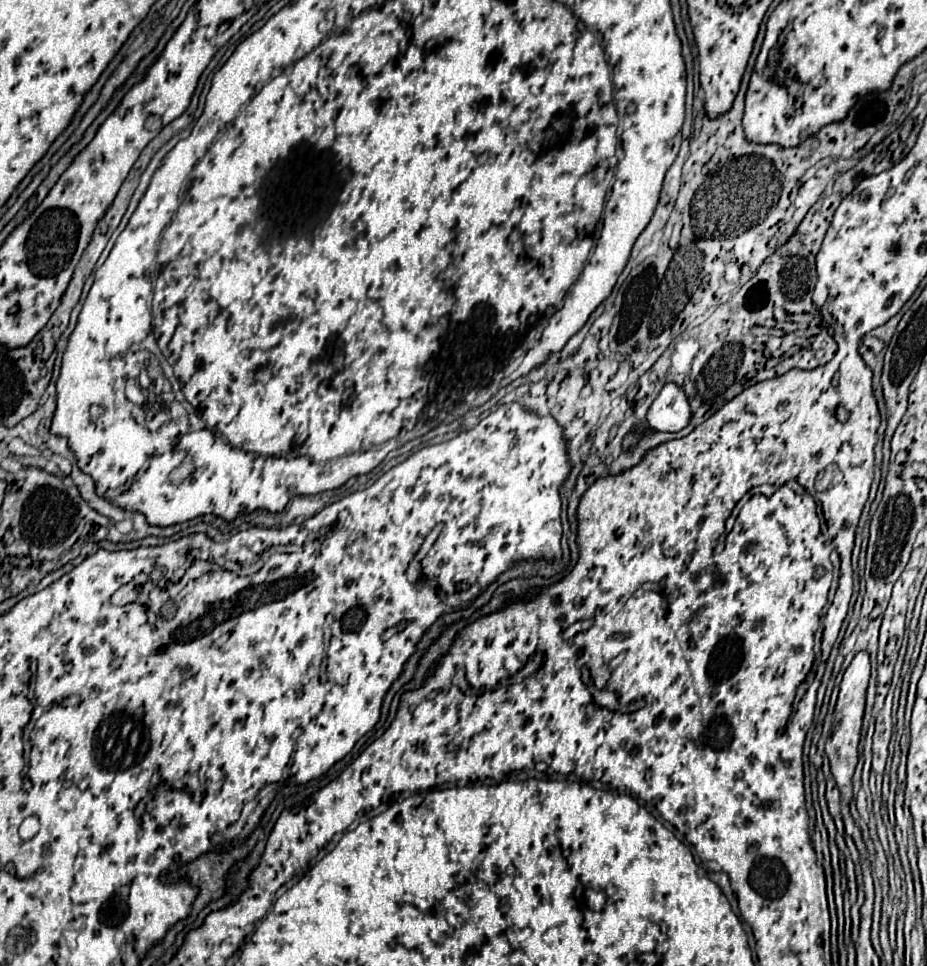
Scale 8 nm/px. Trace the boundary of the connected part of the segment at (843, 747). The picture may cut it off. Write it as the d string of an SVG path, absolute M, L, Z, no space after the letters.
M857 652L855 658L851 660L849 668L843 674L841 680L841 694L837 700L837 726L831 736L831 740L825 746L825 755L831 760L831 770L835 776L835 782L841 790L841 796L853 798L853 784L851 776L857 766L857 744L859 744L859 734L861 734L861 718L863 718L863 708L865 708L865 690L869 682L869 654L867 652Z

